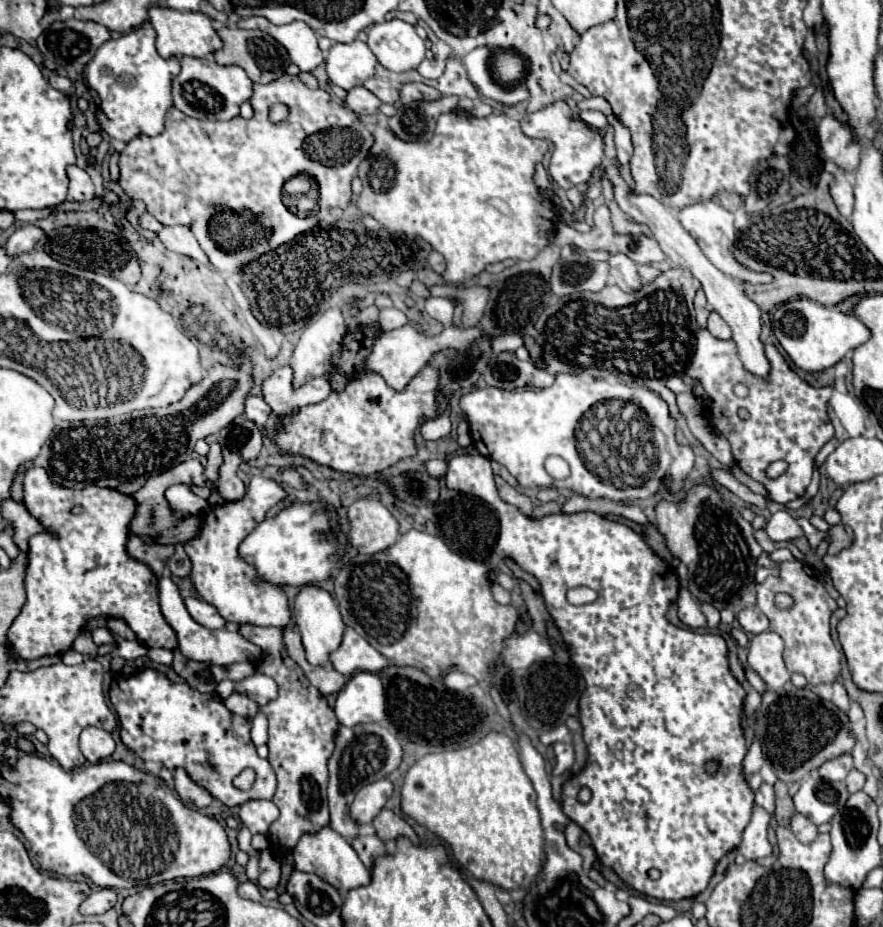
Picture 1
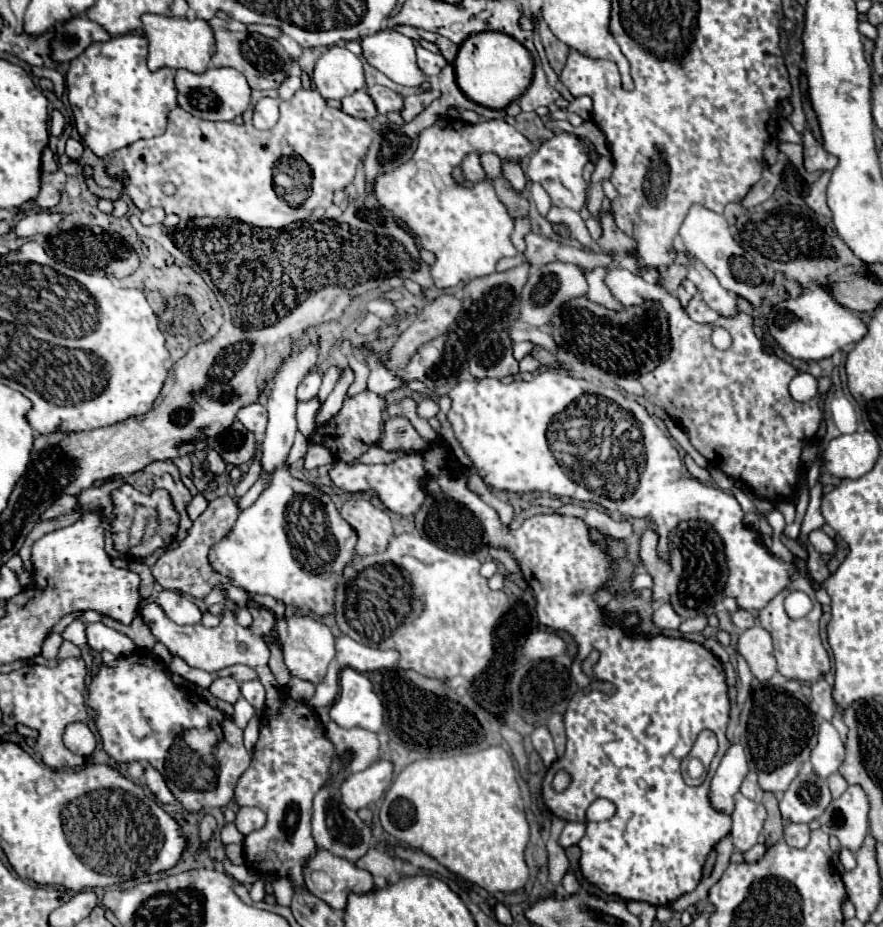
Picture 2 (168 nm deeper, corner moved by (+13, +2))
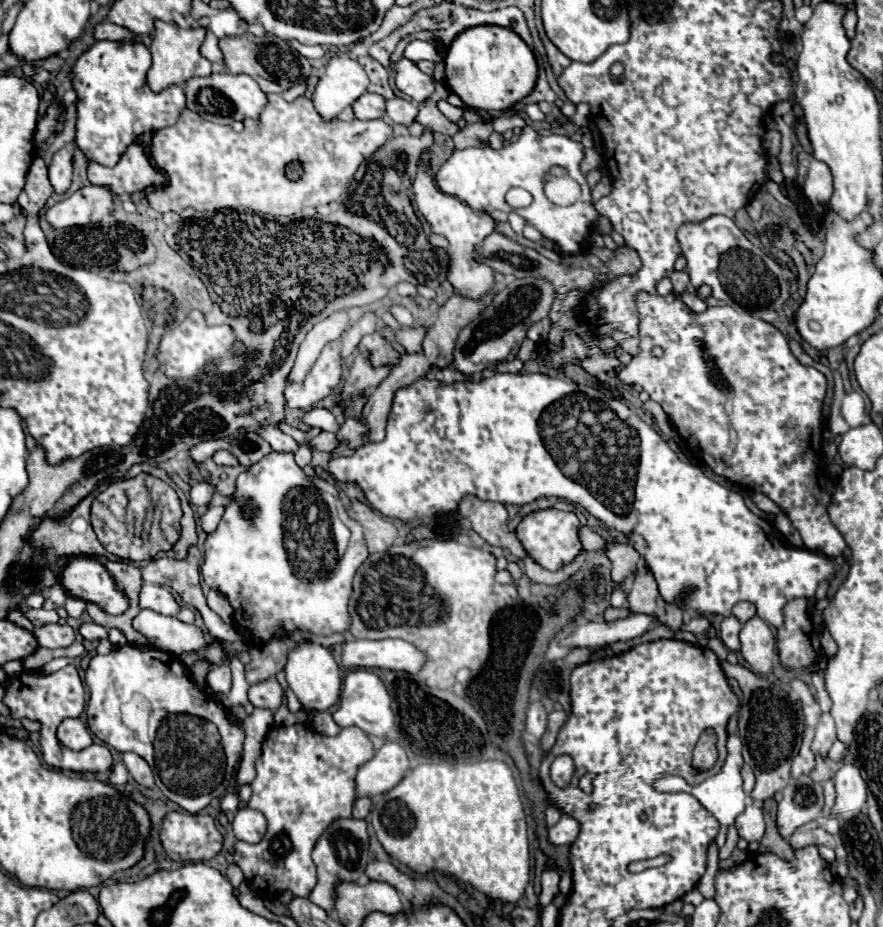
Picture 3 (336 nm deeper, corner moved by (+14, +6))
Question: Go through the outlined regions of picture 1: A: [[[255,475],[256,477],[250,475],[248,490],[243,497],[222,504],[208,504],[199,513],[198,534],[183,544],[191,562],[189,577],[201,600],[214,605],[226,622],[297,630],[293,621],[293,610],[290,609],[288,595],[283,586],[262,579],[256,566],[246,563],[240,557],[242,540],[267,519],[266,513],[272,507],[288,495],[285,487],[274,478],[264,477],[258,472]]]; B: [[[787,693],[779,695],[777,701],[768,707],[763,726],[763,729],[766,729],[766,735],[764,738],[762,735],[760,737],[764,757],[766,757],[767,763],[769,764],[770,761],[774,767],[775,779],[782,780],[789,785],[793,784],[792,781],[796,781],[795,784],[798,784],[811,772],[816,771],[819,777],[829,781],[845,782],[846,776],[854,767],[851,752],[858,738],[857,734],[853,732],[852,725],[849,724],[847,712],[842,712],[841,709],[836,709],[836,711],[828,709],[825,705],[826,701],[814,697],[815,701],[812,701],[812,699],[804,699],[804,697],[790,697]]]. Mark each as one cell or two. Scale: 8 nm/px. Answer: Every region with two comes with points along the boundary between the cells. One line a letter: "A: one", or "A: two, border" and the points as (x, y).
A: one
B: two, border (850, 754), (844, 753), (834, 756), (826, 760), (815, 770)

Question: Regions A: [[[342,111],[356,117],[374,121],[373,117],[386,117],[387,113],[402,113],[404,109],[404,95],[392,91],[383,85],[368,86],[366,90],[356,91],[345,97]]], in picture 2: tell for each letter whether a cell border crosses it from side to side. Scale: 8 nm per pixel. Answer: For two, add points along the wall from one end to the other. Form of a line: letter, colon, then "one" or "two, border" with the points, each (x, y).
A: two, border (366, 89), (373, 103), (379, 116)

